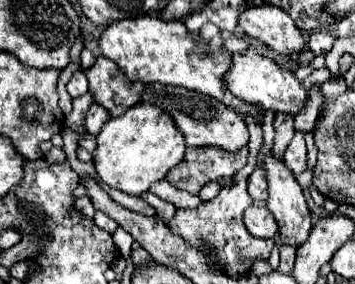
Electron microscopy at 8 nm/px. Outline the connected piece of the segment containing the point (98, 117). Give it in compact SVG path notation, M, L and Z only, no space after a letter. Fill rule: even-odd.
M92 103L92 105L90 105L90 111L88 111L88 115L86 115L86 131L92 133L92 135L96 135L96 133L100 131L102 123L108 121L108 119L110 119L110 115L106 113L106 109L102 109L100 105Z

